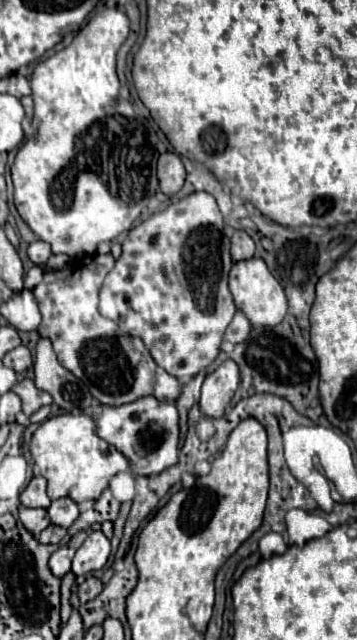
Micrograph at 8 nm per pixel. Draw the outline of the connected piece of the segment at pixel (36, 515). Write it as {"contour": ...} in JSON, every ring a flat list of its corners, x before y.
{"contour":[[20,507,20,521,22,525,34,535,38,537,42,533,42,529,46,529,50,525,50,517,46,509,30,509,30,507]]}

